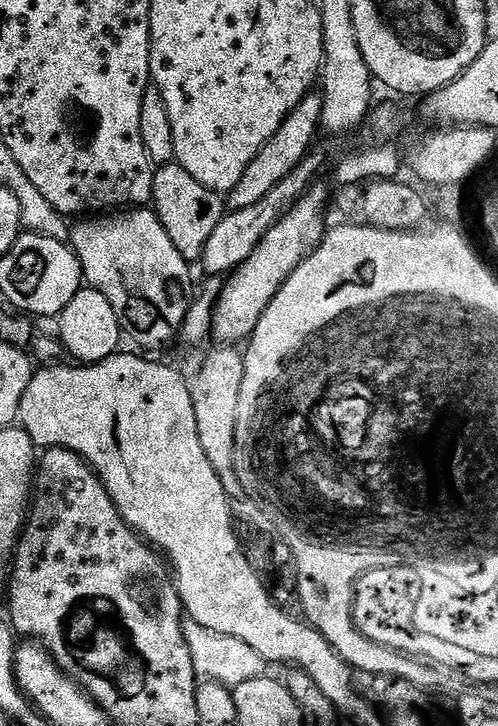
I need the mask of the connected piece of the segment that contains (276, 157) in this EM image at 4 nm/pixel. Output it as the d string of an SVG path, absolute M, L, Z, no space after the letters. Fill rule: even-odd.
M313 90L302 98L302 102L298 102L296 109L284 119L282 126L278 126L274 138L270 138L270 142L262 146L262 150L253 158L250 166L246 166L246 174L238 178L238 186L226 193L226 204L231 211L246 210L246 206L262 202L262 198L266 198L266 194L270 194L270 190L274 190L274 186L278 186L282 178L286 178L286 174L294 171L304 161L305 156L313 151L312 143L316 140L316 132L321 131L320 115L323 101L323 95Z

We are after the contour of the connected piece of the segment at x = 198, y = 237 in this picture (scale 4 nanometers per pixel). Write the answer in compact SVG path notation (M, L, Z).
M178 163L159 165L152 173L151 207L160 219L171 242L178 248L178 253L189 262L199 261L202 250L210 234L214 234L214 226L226 215L226 204L221 193L210 190L198 182Z

